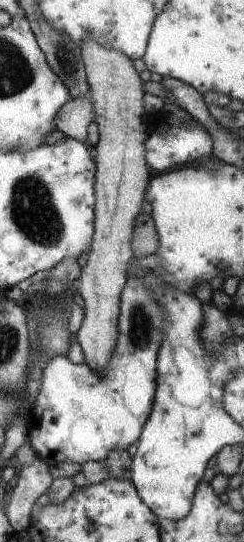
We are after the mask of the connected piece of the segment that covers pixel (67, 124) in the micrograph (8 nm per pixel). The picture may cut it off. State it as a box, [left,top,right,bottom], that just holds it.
[55,98,95,144]

